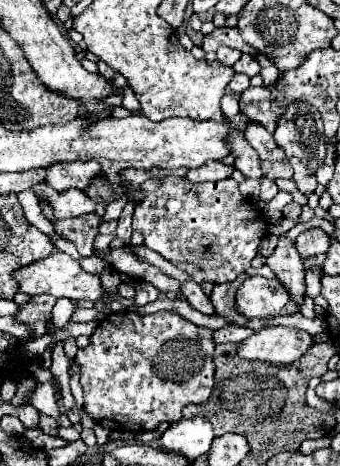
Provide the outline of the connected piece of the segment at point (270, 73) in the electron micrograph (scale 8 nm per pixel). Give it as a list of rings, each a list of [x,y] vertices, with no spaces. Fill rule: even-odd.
[[[256,53],[254,59],[256,59],[258,65],[262,67],[260,75],[262,75],[262,79],[264,79],[264,85],[272,85],[272,83],[278,79],[278,75],[280,75],[280,71],[276,69],[276,65],[274,65],[272,61],[268,61],[262,53]]]

